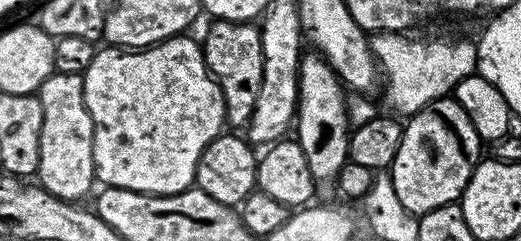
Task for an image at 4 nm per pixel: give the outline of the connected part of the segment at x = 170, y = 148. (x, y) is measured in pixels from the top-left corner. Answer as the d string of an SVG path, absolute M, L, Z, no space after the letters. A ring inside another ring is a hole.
M188 34L143 50L104 46L82 75L86 110L90 110L94 122L96 180L110 188L125 188L154 197L178 195L191 189L203 152L226 128L224 95L220 83L208 71L203 47L197 41L195 44Z

